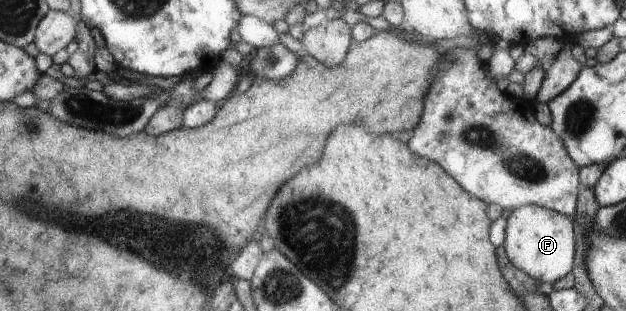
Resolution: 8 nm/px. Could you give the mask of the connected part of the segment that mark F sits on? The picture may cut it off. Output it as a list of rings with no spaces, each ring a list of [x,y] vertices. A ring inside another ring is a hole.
[[[524,205],[511,211],[505,232],[505,254],[522,272],[540,283],[555,283],[575,268],[575,223],[556,211],[536,205]]]

